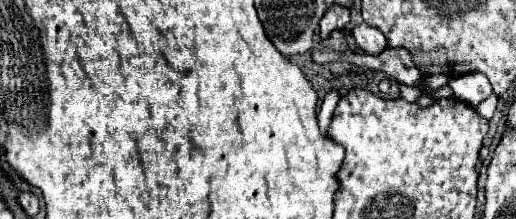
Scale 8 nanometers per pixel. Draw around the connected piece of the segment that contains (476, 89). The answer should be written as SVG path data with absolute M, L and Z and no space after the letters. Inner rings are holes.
M463 74L449 80L449 86L455 92L455 98L463 100L469 106L485 100L493 90L487 86L487 78L483 74Z

